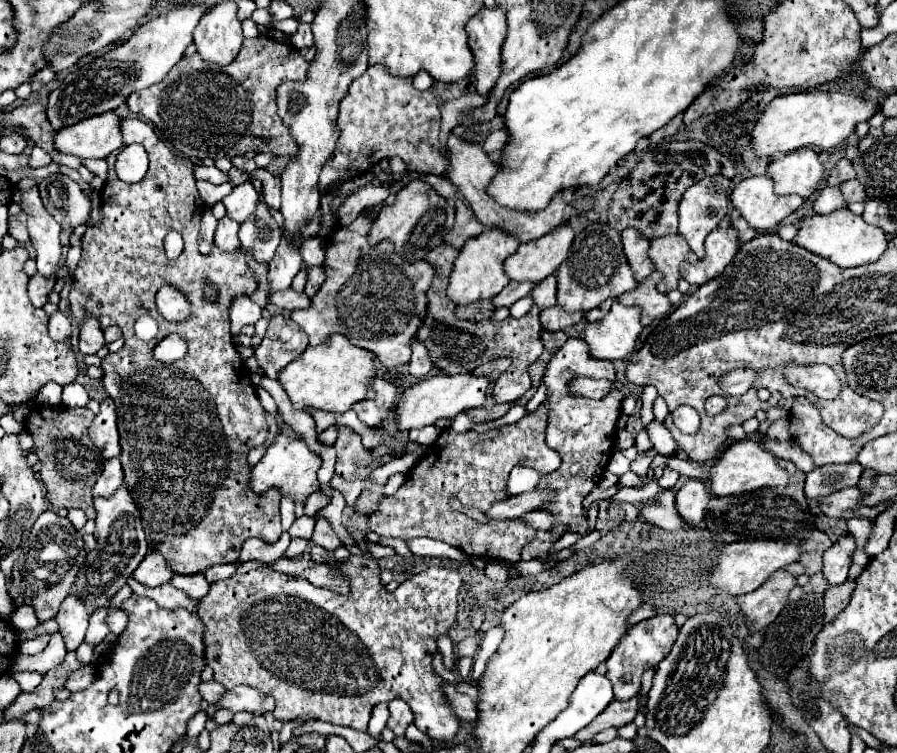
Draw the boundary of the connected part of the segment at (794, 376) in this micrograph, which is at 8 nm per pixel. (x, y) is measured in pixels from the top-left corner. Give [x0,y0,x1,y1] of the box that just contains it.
[784,365,842,399]

